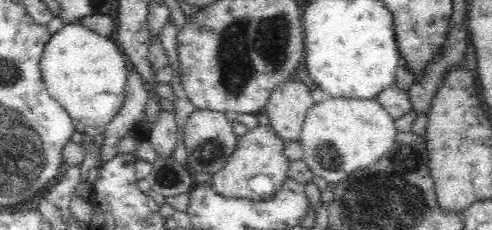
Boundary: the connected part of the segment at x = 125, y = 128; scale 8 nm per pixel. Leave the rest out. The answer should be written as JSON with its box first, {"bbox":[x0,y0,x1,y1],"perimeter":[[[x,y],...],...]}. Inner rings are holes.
{"bbox":[96,68,149,170],"perimeter":[[[133,68],[127,74],[125,87],[125,103],[120,113],[108,125],[103,133],[104,139],[99,147],[100,154],[96,159],[96,167],[100,170],[103,164],[120,155],[120,141],[131,133],[141,119],[149,93],[145,89],[142,75]]]}

